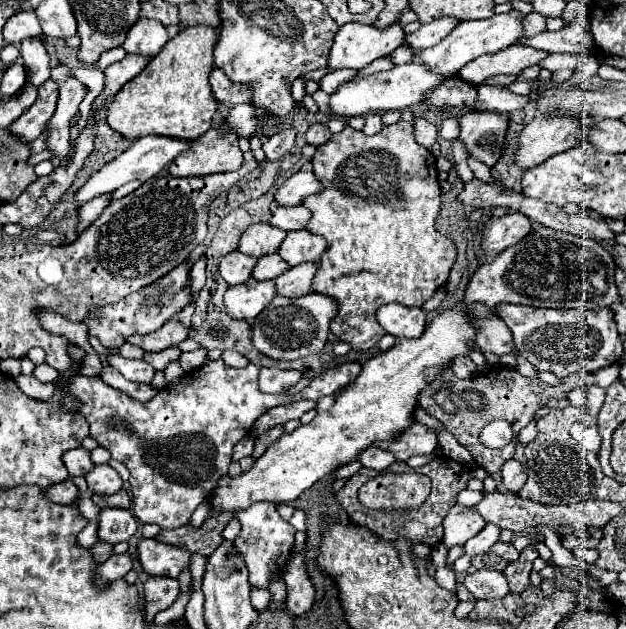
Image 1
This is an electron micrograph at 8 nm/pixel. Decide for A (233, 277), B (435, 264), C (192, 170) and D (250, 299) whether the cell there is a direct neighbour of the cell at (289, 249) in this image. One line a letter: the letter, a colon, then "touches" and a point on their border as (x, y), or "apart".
A: apart
B: touches (323, 238)
C: apart
D: apart

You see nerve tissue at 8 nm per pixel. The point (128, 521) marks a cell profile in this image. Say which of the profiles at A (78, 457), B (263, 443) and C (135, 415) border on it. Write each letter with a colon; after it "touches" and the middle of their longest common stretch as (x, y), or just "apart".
A: apart
B: apart
C: touches (134, 515)

